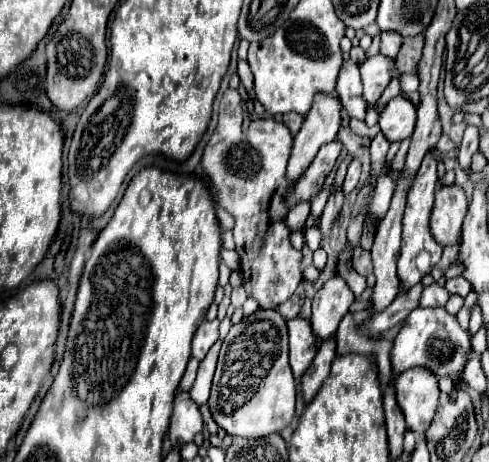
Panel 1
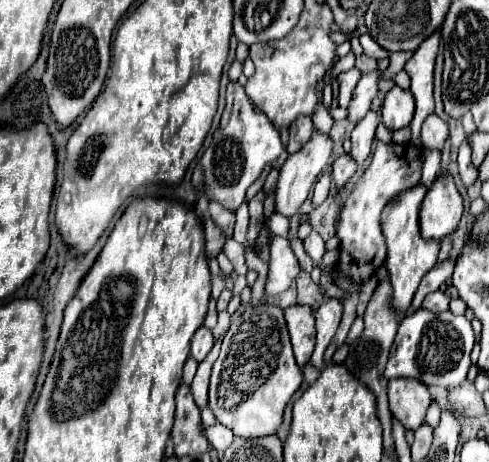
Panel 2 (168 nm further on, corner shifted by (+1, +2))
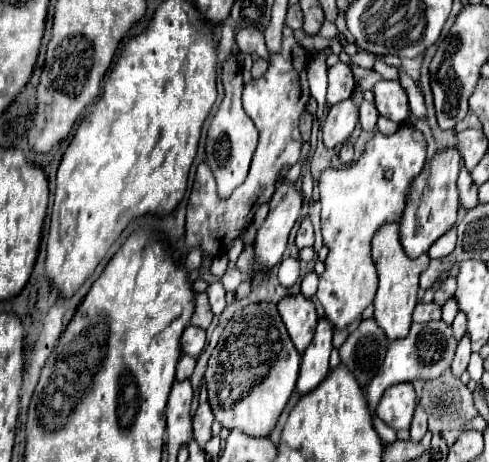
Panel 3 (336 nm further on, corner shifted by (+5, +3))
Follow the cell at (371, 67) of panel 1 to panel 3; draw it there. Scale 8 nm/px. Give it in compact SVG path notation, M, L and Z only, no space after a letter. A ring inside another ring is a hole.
M352 99L340 101L330 107L330 113L322 125L322 141L326 149L334 149L336 145L342 145L352 135L354 127L358 123L358 107Z

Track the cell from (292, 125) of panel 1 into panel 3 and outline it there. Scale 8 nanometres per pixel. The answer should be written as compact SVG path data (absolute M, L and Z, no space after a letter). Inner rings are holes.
M304 111L304 113L302 113L302 119L300 119L300 133L302 133L302 139L304 139L304 141L310 141L312 123L314 123L314 117L312 117L308 111Z

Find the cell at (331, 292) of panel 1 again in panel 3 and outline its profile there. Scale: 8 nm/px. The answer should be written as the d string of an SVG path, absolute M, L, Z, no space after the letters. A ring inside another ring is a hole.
M320 319L312 343L302 353L300 377L296 383L296 391L300 395L310 393L326 379L330 371L330 365L328 365L330 351L332 351L332 325L326 319Z

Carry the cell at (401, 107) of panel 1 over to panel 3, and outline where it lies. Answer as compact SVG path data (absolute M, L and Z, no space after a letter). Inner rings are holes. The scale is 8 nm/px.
M382 79L374 85L372 91L374 91L374 101L376 101L380 115L384 115L396 123L402 123L410 115L406 91L400 87L398 81Z

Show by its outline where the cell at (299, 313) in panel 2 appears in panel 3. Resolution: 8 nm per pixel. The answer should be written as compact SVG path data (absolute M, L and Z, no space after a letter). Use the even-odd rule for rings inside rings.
M288 295L278 303L280 317L284 319L284 325L292 337L292 343L296 345L298 353L304 353L304 349L310 345L314 327L318 325L316 307L310 299L300 295Z

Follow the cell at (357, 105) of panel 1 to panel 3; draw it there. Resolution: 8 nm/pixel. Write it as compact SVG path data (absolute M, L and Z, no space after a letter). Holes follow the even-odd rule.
M338 61L336 65L328 67L328 95L326 95L326 101L330 105L340 103L344 99L350 99L354 87L356 87L356 83L354 83L354 75L352 75L350 65Z

